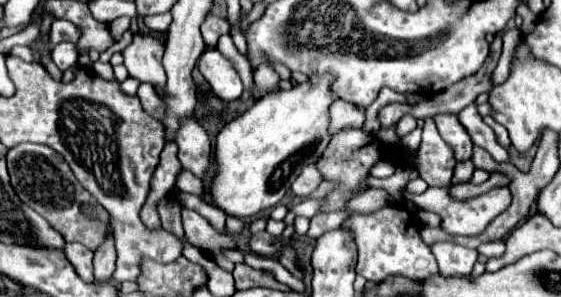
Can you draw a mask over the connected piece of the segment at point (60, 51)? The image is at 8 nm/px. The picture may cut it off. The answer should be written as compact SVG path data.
M74 43L56 45L50 55L52 55L52 61L56 63L56 67L60 71L66 71L68 67L74 67L78 63L78 51L76 51L76 45Z

